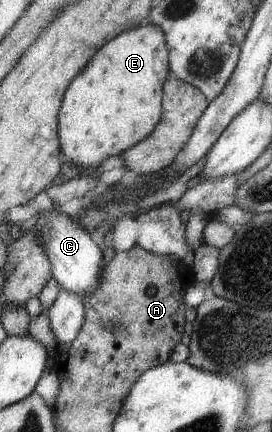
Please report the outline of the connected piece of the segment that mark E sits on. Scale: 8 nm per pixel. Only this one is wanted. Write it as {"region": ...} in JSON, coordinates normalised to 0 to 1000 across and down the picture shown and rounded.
{"region":[[[548,56],[460,69],[320,144],[239,211],[217,257],[213,317],[232,370],[268,375],[298,400],[357,398],[386,368],[445,359],[563,306],[596,266],[603,190],[629,174],[610,88],[585,60]]]}

